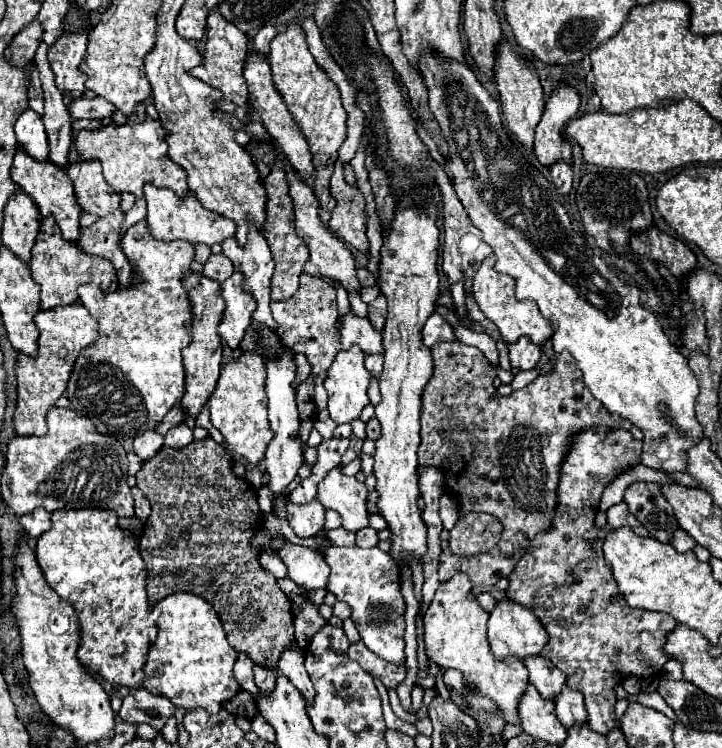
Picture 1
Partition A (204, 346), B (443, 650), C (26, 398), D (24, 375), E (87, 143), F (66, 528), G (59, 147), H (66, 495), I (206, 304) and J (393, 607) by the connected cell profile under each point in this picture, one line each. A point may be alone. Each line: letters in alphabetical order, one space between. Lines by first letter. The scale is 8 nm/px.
A I
B
C D
E
F
G
H
J

